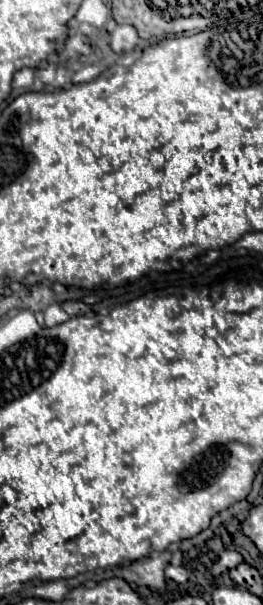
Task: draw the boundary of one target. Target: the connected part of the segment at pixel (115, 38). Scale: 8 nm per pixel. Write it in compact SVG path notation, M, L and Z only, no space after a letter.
M117 25L111 35L109 35L109 47L115 53L125 53L125 51L133 51L137 45L137 31L131 25Z

